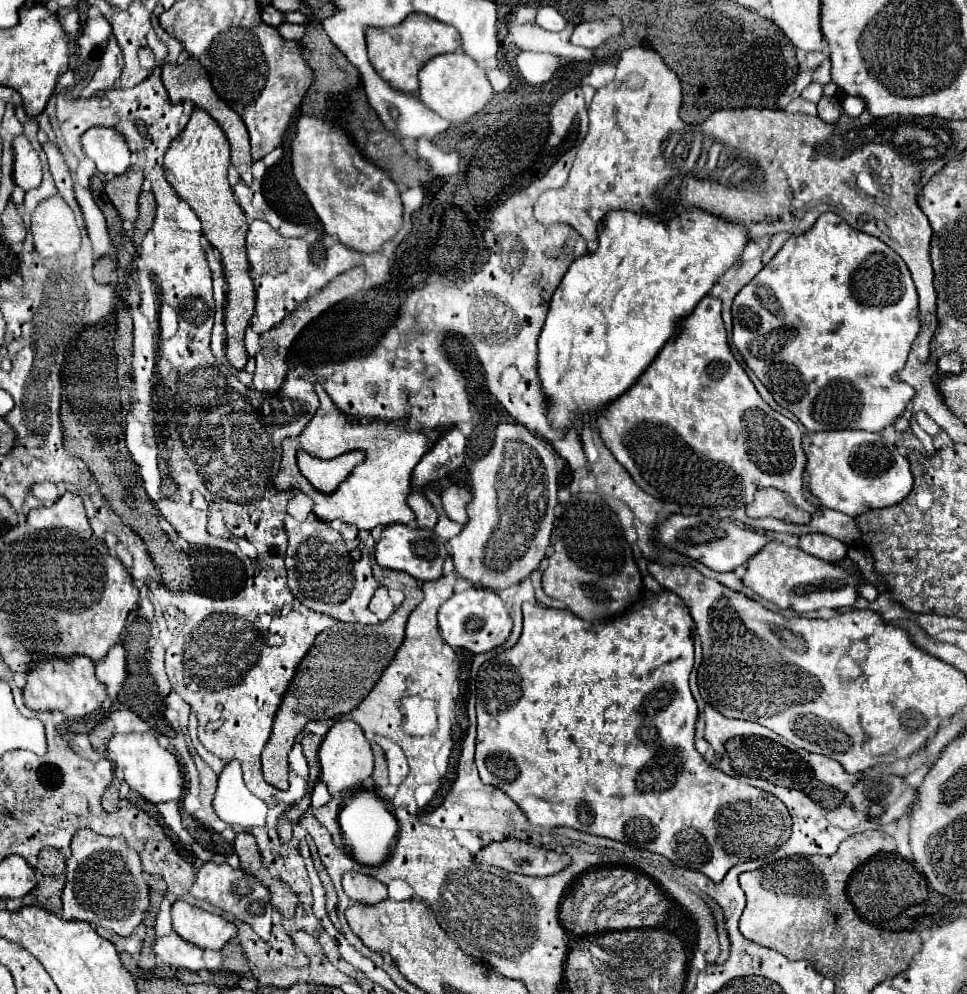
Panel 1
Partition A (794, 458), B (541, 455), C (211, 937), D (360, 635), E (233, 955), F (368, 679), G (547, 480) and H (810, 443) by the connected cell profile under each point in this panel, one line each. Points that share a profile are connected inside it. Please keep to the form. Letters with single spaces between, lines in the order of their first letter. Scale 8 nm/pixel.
A
B G
C
D F
E
H

